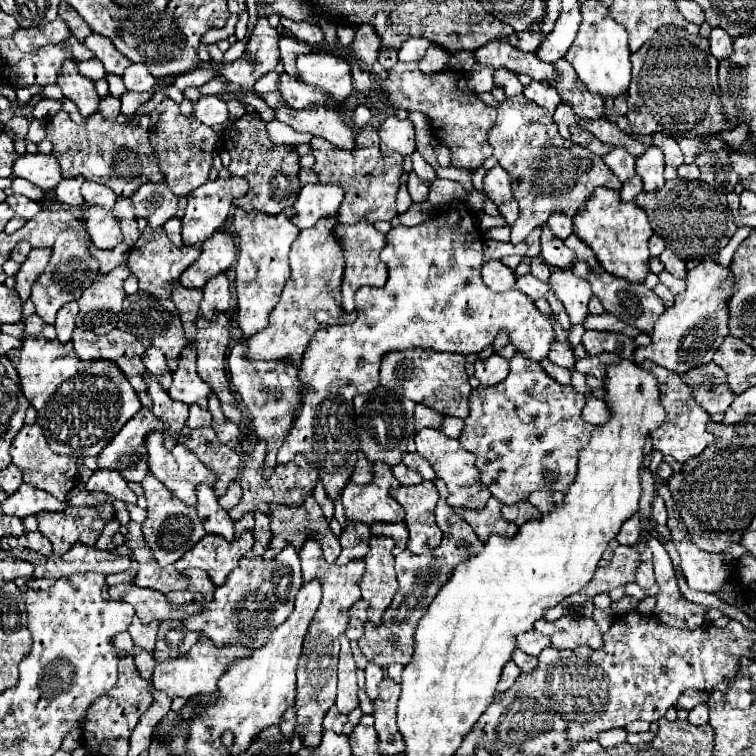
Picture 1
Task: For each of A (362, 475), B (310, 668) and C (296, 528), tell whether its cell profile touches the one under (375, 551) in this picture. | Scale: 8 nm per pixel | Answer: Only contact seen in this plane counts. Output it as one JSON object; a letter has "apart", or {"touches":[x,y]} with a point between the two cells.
{"A":"apart","B":{"touches":[360,578]},"C":"apart"}

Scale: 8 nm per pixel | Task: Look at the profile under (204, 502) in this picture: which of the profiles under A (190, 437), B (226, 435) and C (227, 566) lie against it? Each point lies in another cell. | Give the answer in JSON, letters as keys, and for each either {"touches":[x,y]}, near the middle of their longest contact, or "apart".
{"A":{"touches":[214,492]},"B":"apart","C":{"touches":[221,536]}}

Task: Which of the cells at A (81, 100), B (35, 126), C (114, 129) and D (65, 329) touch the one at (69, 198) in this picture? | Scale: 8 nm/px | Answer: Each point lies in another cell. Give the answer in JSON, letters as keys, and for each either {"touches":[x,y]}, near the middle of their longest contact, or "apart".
{"A":"apart","B":"apart","C":{"touches":[75,176]},"D":"apart"}

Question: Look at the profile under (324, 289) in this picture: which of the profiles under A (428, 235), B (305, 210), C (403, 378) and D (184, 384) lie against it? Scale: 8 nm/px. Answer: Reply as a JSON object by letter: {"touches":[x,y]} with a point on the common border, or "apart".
{"A":{"touches":[312,336]},"B":{"touches":[317,222]},"C":"apart","D":"apart"}

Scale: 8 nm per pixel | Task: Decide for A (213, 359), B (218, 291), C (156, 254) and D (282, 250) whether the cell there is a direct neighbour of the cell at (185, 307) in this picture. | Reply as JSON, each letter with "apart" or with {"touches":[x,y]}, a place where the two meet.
{"A":{"touches":[196,329]},"B":{"touches":[200,302]},"C":{"touches":[172,289]},"D":"apart"}

